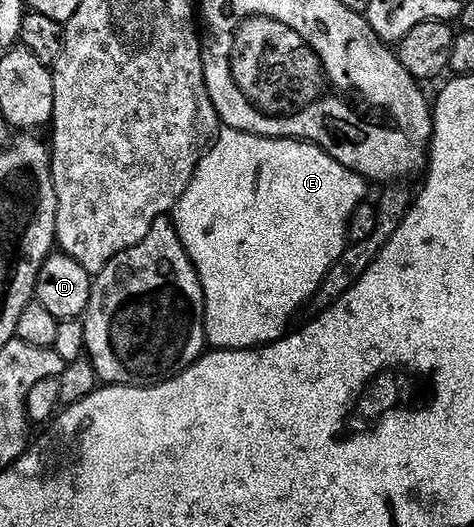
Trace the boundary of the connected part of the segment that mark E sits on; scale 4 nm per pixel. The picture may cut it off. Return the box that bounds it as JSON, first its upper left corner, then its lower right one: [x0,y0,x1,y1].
[175,129,366,350]

